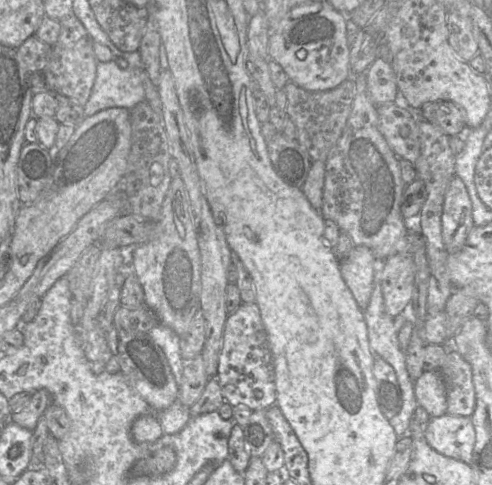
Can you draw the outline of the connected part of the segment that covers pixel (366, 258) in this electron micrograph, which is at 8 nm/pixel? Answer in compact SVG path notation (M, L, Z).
M364 245L354 246L348 256L340 261L340 272L342 275L343 280L345 281L346 285L350 289L350 291L353 294L353 297L355 298L359 308L364 311L370 301L371 294L373 291L373 285L374 285L374 275L375 275L375 269L378 266L378 262L384 262L384 261L378 261L376 257L374 256L372 250Z

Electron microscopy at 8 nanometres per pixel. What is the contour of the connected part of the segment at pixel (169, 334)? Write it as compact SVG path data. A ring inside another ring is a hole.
M163 324L156 325L147 334L163 351L175 382L179 385L184 369L180 354L180 337Z

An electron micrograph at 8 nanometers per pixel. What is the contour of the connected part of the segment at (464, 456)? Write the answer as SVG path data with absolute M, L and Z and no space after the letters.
M449 414L433 417L425 425L424 437L438 453L466 464L472 463L476 432L471 417Z

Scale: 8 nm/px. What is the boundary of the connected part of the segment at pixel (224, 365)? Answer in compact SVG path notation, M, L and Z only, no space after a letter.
M242 303L228 315L216 378L224 403L228 403L232 407L245 405L255 411L266 410L276 404L271 352L260 310L256 303Z

